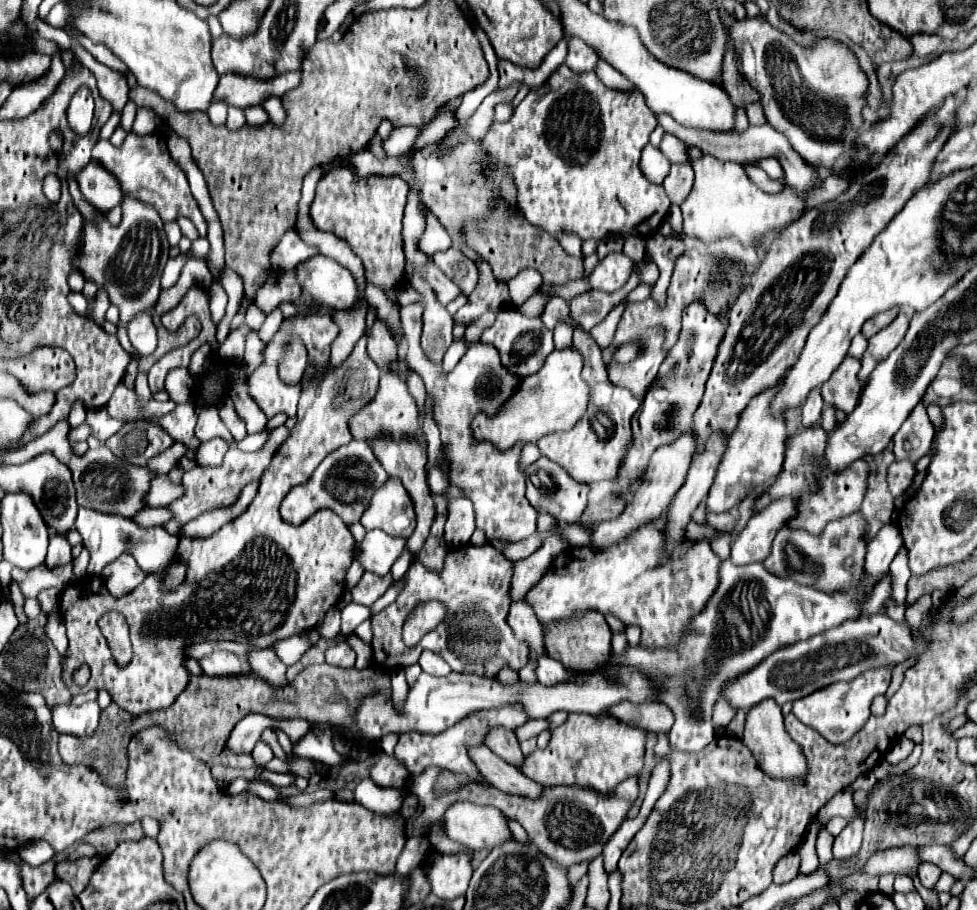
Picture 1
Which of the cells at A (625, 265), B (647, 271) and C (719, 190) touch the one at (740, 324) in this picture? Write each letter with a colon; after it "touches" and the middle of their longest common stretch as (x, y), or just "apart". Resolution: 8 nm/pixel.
A: apart
B: apart
C: touches (788, 224)

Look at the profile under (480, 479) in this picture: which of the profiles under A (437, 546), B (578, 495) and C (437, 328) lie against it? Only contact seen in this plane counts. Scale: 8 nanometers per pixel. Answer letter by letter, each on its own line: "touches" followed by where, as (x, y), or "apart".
A: apart
B: touches (526, 496)
C: touches (420, 344)

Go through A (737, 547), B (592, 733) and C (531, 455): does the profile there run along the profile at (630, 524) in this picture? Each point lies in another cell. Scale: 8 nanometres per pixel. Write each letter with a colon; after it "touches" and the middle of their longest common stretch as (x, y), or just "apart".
A: apart
B: apart
C: apart

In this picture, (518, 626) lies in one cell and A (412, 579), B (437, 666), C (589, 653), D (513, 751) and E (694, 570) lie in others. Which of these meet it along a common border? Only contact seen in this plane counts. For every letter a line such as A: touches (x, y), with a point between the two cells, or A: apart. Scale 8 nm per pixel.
A: touches (514, 632)
B: apart
C: touches (543, 640)
D: apart
E: touches (533, 610)

